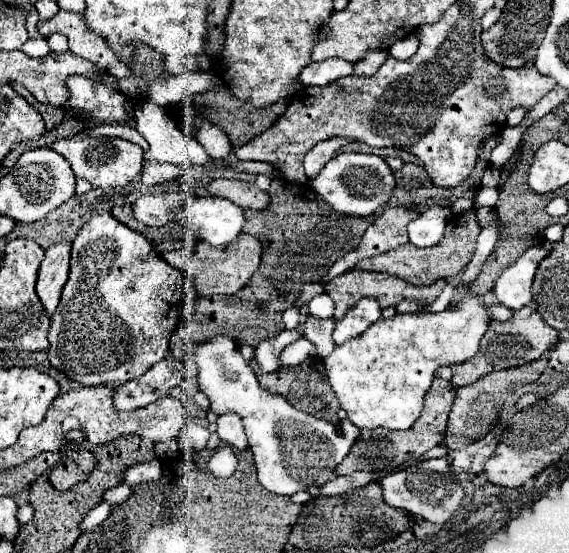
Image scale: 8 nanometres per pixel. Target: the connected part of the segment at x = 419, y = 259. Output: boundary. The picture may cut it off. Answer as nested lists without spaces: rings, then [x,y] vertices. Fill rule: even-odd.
[[[475,209],[469,211],[469,213],[463,213],[463,215],[453,215],[449,221],[447,221],[447,227],[445,227],[445,233],[443,233],[443,239],[433,245],[433,247],[427,247],[427,249],[419,249],[419,247],[413,247],[411,243],[407,245],[401,245],[399,249],[395,251],[387,251],[387,253],[381,253],[381,255],[375,255],[371,259],[365,259],[365,261],[359,261],[357,263],[357,269],[363,269],[363,271],[383,271],[383,273],[391,273],[411,285],[431,285],[435,283],[437,279],[445,279],[445,277],[453,277],[453,275],[459,275],[465,265],[471,261],[473,257],[473,251],[475,251],[475,241],[477,241],[477,235],[479,235],[481,227],[477,223],[477,215],[475,215]]]

